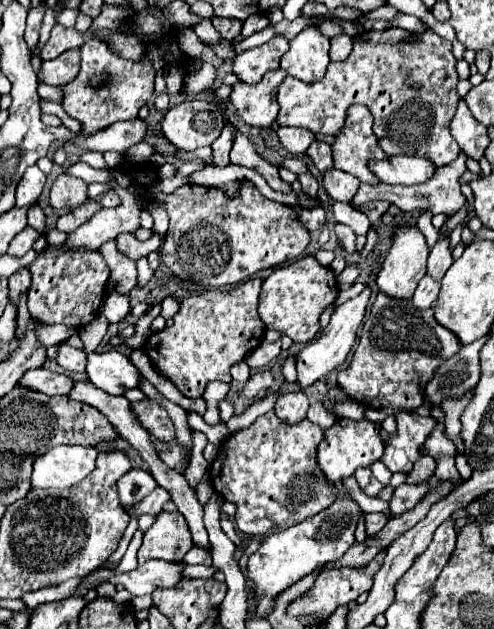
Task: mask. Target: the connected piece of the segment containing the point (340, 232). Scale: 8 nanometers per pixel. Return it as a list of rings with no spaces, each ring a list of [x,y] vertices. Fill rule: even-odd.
[[[333,223],[333,233],[335,233],[335,237],[339,237],[341,245],[347,249],[347,253],[355,251],[355,233],[353,233],[353,229],[349,225]]]

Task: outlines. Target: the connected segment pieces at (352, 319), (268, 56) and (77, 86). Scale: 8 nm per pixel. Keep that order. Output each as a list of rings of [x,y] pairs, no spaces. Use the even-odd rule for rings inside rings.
[[[373,273],[373,275],[369,277],[369,283],[365,285],[365,289],[363,289],[357,297],[353,297],[353,299],[345,301],[343,305],[335,307],[329,325],[321,331],[321,337],[315,339],[311,345],[307,345],[301,353],[295,355],[295,357],[297,357],[297,381],[299,381],[301,387],[307,387],[307,385],[315,383],[319,377],[327,375],[331,369],[335,369],[335,367],[339,367],[339,365],[345,363],[347,353],[351,351],[351,347],[353,347],[353,343],[355,343],[357,329],[359,329],[359,325],[361,325],[361,321],[363,321],[363,317],[365,317],[365,309],[367,309],[369,297],[371,297],[371,293],[373,293],[375,277],[377,277],[377,273]]]
[[[275,35],[265,45],[253,47],[237,55],[233,61],[233,73],[243,83],[259,83],[259,79],[267,71],[279,69],[279,59],[287,49],[289,49],[289,41],[283,35]]]
[[[93,37],[81,47],[81,71],[79,75],[63,87],[65,101],[63,109],[69,117],[75,117],[83,123],[83,133],[99,131],[99,127],[109,127],[115,121],[131,121],[137,117],[139,107],[143,107],[151,95],[155,85],[155,67],[147,53],[139,61],[131,61],[121,57],[111,49],[111,45],[103,37]],[[99,75],[101,85],[93,87],[91,79]]]

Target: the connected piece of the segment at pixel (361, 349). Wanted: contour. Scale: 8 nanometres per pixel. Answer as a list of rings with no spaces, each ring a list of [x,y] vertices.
[[[377,293],[353,359],[349,367],[339,371],[337,383],[363,407],[415,411],[423,405],[425,387],[435,377],[437,369],[461,347],[461,341],[435,321],[431,309],[419,311],[411,301],[399,301]]]

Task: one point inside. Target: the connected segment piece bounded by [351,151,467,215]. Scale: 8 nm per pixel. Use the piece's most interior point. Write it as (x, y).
(442, 194)

